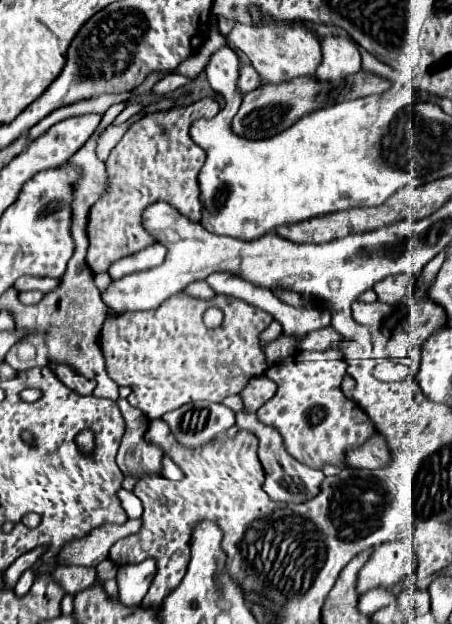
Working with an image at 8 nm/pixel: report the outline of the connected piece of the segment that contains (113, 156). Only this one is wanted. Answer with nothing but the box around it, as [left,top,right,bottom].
[86,98,219,274]

